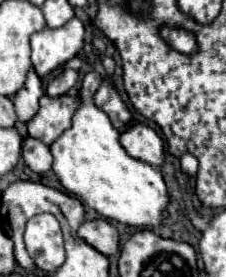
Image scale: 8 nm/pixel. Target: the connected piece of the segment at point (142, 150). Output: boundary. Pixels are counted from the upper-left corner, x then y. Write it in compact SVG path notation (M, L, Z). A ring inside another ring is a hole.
M133 119L131 123L127 123L125 131L121 131L119 141L129 155L135 155L135 159L143 159L145 163L151 163L155 167L163 163L161 137L139 119Z

